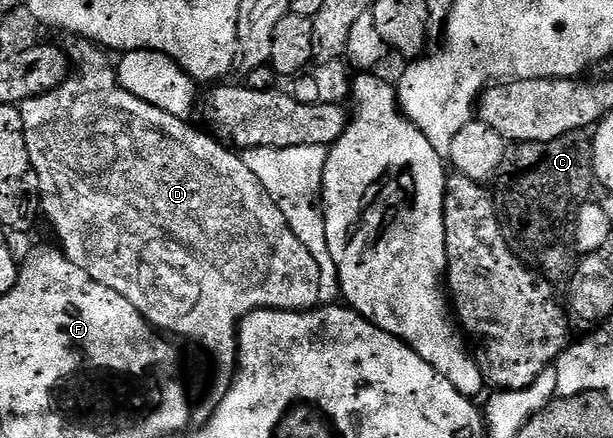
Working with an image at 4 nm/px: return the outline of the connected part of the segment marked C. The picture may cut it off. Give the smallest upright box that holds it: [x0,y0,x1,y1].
[494,132,594,284]

